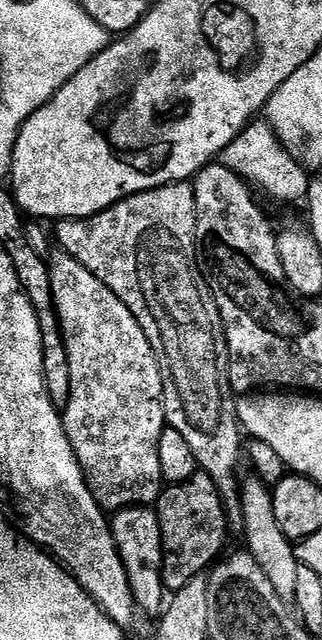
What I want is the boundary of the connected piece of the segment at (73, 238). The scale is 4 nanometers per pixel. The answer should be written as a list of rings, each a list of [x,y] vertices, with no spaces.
[[[177,182],[175,184],[167,184],[161,188],[151,188],[145,192],[128,196],[125,200],[119,200],[114,206],[110,206],[90,218],[61,220],[55,225],[55,228],[55,243],[63,251],[69,252],[71,256],[74,256],[78,262],[82,262],[82,266],[86,266],[86,270],[90,270],[90,274],[94,274],[94,278],[98,278],[107,288],[114,290],[114,294],[118,294],[118,298],[127,306],[130,314],[134,314],[138,326],[142,326],[142,330],[154,350],[156,360],[160,363],[160,373],[162,374],[162,382],[164,383],[164,419],[167,427],[178,430],[178,434],[182,434],[182,438],[186,438],[186,443],[190,445],[190,450],[194,450],[194,458],[196,459],[199,471],[207,474],[214,482],[214,486],[218,486],[218,494],[222,498],[224,509],[228,515],[229,529],[243,529],[244,515],[242,514],[242,502],[240,501],[240,485],[242,480],[241,477],[236,477],[236,471],[240,468],[240,460],[242,464],[242,440],[240,444],[242,429],[240,427],[240,420],[236,416],[237,397],[234,395],[228,381],[228,343],[226,342],[226,334],[224,333],[224,323],[220,317],[216,299],[212,296],[208,280],[200,270],[198,249],[196,247],[196,199],[194,198],[194,190],[191,183]]]

